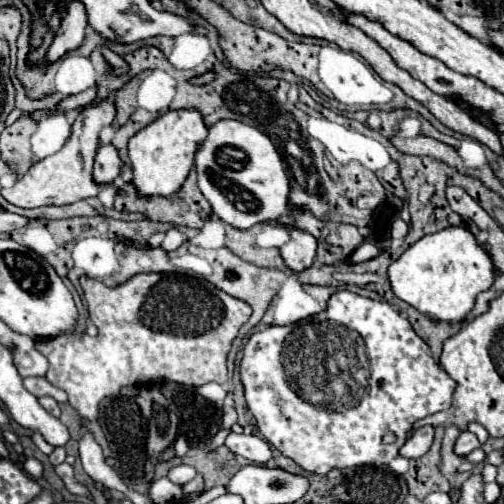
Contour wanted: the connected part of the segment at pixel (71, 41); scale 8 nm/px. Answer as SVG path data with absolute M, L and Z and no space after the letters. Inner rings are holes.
M72 1L68 5L68 15L62 19L62 25L58 33L54 35L54 41L46 53L46 63L56 63L66 53L78 49L84 41L86 31L86 11L80 1Z

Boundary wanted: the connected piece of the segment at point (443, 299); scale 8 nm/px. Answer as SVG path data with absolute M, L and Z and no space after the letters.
M446 227L408 247L388 267L388 281L398 299L438 323L460 323L472 311L476 295L494 283L494 265L482 245L464 227Z

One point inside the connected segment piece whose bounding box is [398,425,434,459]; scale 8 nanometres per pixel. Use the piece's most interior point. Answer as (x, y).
(421, 439)

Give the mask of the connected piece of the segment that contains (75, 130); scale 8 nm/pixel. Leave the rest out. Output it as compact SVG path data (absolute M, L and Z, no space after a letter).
M112 101L84 107L84 111L78 115L78 119L72 127L70 139L64 143L64 147L58 153L54 153L54 155L38 161L34 167L30 167L30 171L24 177L20 177L14 183L14 187L2 189L2 197L16 207L34 209L34 207L46 207L46 205L70 205L80 199L98 195L98 191L104 187L112 187L112 185L98 185L92 179L92 165L94 165L96 149L98 149L98 135L100 135L102 127L112 125L114 115L116 115L116 109L114 109Z

